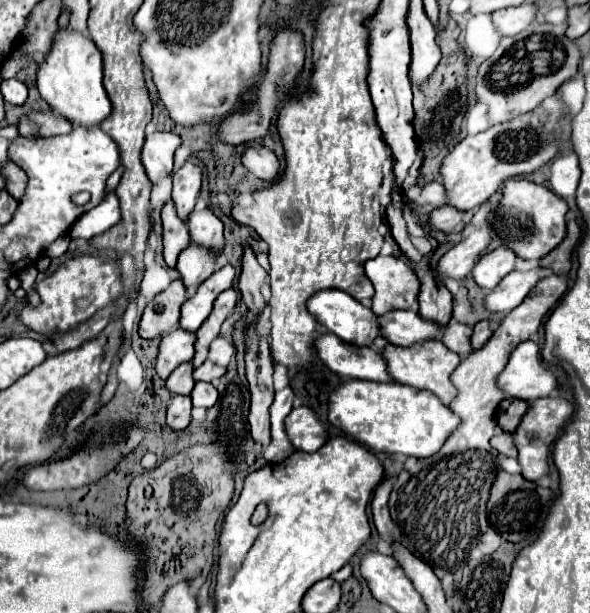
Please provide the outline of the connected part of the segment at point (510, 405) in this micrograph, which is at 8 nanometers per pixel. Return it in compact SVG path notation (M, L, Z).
M506 398L502 402L502 412L498 412L498 424L502 426L502 430L508 432L516 432L522 416L528 412L530 404L526 400L518 400L518 398Z

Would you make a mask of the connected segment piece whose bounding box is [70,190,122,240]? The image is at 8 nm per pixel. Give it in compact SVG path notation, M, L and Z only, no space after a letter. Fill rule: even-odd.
M108 192L106 198L102 200L102 204L98 204L96 208L88 210L86 214L82 214L74 226L70 228L70 236L72 238L94 238L98 234L108 232L112 226L116 226L122 220L120 214L120 202L116 192Z

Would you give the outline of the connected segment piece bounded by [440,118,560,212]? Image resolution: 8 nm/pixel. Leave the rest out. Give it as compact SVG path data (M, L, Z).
M512 118L508 122L496 124L490 130L484 130L474 136L466 136L444 158L440 168L440 178L448 192L448 204L452 204L462 212L472 210L484 204L494 192L498 192L506 180L542 168L558 152L560 152L560 144L554 132L546 128L534 130L530 124L524 124L520 118Z

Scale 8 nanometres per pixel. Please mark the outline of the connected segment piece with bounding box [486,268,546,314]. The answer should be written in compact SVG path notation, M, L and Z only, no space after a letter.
M534 268L534 270L526 270L526 272L518 272L518 270L510 272L494 290L488 292L486 308L492 312L508 314L518 304L522 304L522 300L542 280L544 274L546 274L546 270L542 270L542 268Z

